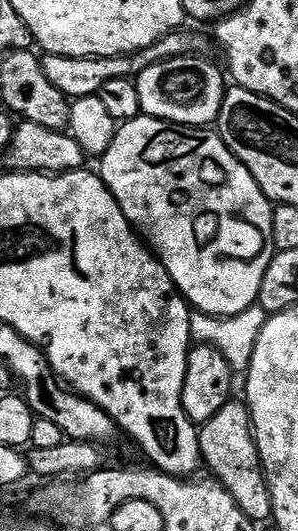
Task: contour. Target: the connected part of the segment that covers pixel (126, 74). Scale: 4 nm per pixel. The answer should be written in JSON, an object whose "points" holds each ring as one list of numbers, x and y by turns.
{"points":[[174,32,163,36,163,40,151,44,151,48,140,50,138,54,131,54,123,58,68,58,58,54,45,54,41,58,41,67,47,76,47,80,51,80,51,84,55,84,55,88,59,88,59,92,63,92,66,98,70,100,86,98,92,94,97,94,99,88,103,88,103,84,107,84,107,80,133,78,157,62,167,62,171,58,204,55,205,49,209,46,208,40,201,34,185,33]]}

